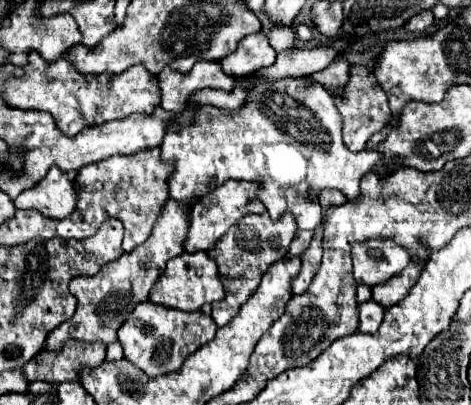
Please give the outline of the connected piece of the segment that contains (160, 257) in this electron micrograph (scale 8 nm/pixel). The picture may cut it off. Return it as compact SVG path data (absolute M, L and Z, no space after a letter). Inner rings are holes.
M167 200L151 236L141 246L105 264L101 272L97 272L97 276L91 278L81 276L73 280L73 284L69 284L69 290L73 292L73 296L77 296L77 312L71 316L71 320L49 332L43 350L57 352L65 346L67 340L79 340L89 344L101 342L105 346L117 342L117 330L121 328L125 318L133 312L137 302L149 300L149 292L161 278L167 260L183 252L189 206L191 204L173 204L173 200Z

